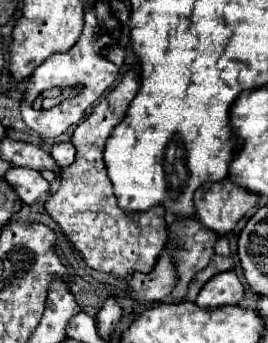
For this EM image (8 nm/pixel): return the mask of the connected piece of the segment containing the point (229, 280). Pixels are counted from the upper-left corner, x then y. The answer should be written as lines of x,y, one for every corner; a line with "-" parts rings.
234,270
212,276
200,290
196,304
200,308
218,308
226,304
238,304
244,298
244,286

